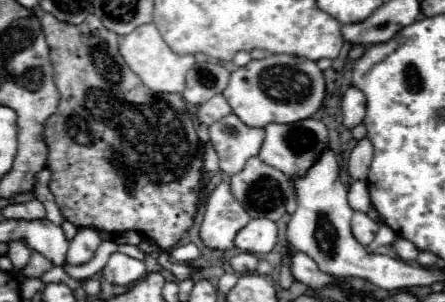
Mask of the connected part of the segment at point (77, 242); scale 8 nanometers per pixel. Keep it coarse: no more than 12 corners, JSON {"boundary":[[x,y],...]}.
{"boundary":[[79,229],[69,243],[67,263],[91,261],[101,237]]}

